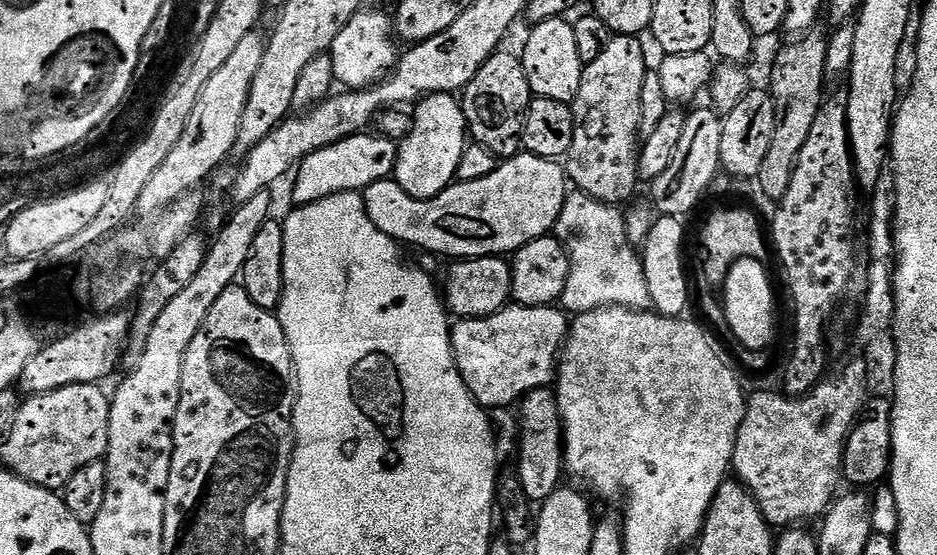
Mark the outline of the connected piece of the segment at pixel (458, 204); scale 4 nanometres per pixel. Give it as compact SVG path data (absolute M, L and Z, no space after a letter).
M523 151L501 161L488 176L455 181L440 195L427 201L412 198L392 178L374 182L363 190L362 195L367 217L387 237L404 246L410 244L432 254L442 254L450 256L449 259L457 260L506 256L528 245L534 238L549 235L565 204L568 195L566 186L568 187L567 173L559 161L544 159Z

